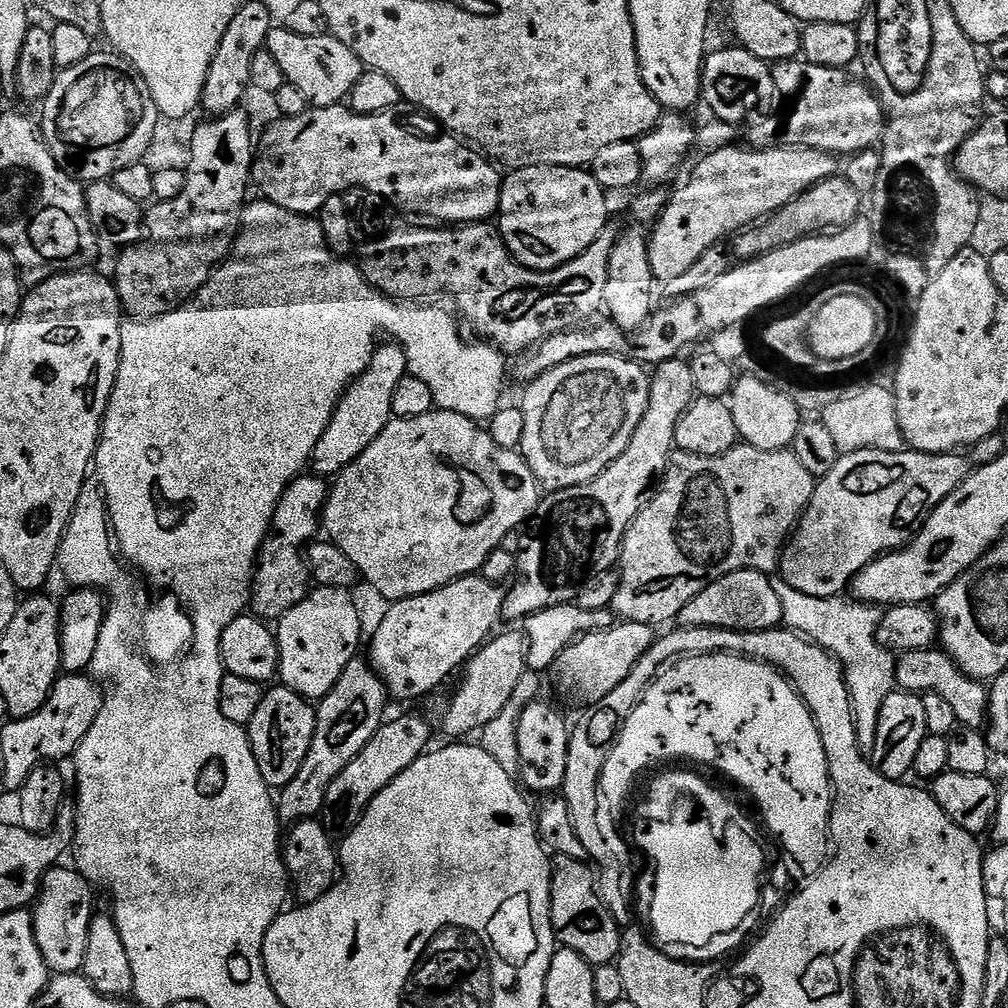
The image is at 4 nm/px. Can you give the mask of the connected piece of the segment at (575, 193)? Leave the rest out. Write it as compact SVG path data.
M539 164L515 169L511 175L500 186L498 235L525 268L538 272L561 268L601 239L600 231L608 220L608 200L591 171Z

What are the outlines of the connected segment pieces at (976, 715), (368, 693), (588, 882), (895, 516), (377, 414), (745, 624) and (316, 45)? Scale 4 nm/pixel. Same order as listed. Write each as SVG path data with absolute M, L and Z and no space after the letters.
M943 650L905 652L896 660L896 688L901 692L927 694L933 692L954 710L957 721L965 728L983 729L988 715L988 688L973 680Z
M354 658L348 663L332 691L319 701L316 713L316 732L308 756L300 763L298 774L285 784L278 796L278 812L285 821L296 822L301 818L312 818L320 807L325 807L328 788L344 768L367 744L372 735L380 729L384 716L386 685L367 663Z
M559 854L553 855L551 861L552 930L557 941L593 966L613 963L620 954L622 928L616 925L613 909L604 903L598 891L593 869L584 860Z
M1000 434L987 436L986 438L982 438L982 442L971 445L970 452L972 452L973 464L971 464L966 457L960 456L964 454L957 454L956 452L917 452L915 450L888 452L867 448L866 450L843 453L830 474L819 479L816 490L811 496L811 502L808 503L807 509L801 516L799 523L789 537L789 541L785 544L785 548L781 553L780 575L782 574L783 580L790 588L788 590L797 595L814 597L819 600L835 599L836 597L839 597L841 595L840 592L844 588L846 590L851 585L851 582L855 579L857 573L864 569L870 561L876 560L877 557L884 555L887 552L892 552L897 548L904 547L904 545L912 539L915 532L919 529L924 520L927 519L928 515L930 515L930 513L932 513L935 508L937 508L938 505L940 505L941 502L943 502L944 499L946 499L946 497L964 481L964 479L972 475L974 465L979 466L982 464L989 464L998 459L1006 450L1006 444L1004 444L1002 436L1003 435Z
M369 370L345 391L332 413L332 421L322 438L316 443L310 464L321 477L332 478L344 471L352 461L359 458L378 438L378 434L390 423L392 395L398 386L401 373L375 372Z
M744 568L741 572L731 572L722 578L710 582L694 599L686 604L679 612L676 622L685 628L720 628L735 632L757 632L781 627L785 623L784 601L781 594L772 589L772 584L763 572L755 572L752 568Z
M276 26L268 34L266 51L272 55L274 62L278 62L285 81L292 84L294 90L298 90L298 94L302 94L302 98L306 98L308 105L313 108L331 108L347 101L358 78L366 71L360 59L354 54L354 50L350 50L350 46L346 46L331 34L306 38L302 34L294 34L287 26Z

